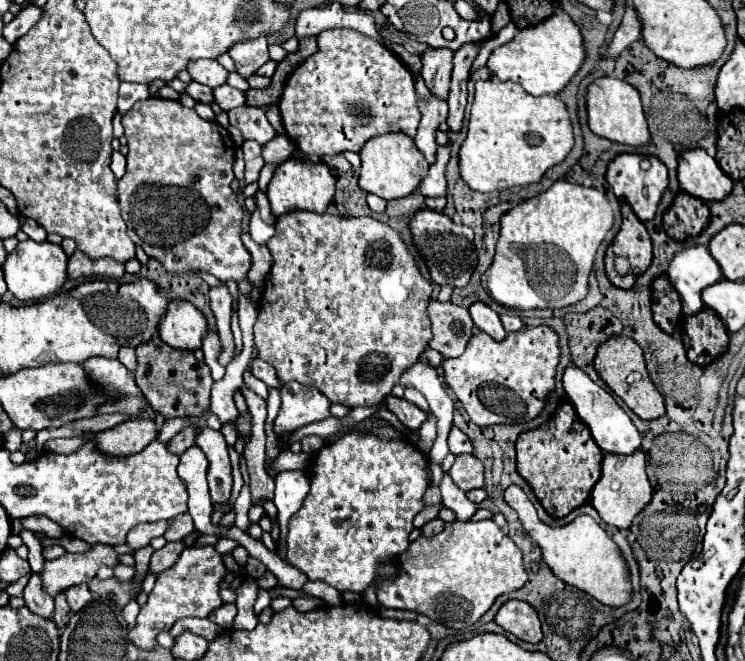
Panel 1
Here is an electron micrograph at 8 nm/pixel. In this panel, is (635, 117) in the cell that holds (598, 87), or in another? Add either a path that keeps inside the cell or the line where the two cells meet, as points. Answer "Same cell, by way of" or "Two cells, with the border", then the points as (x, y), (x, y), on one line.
Same cell, by way of (615, 101)

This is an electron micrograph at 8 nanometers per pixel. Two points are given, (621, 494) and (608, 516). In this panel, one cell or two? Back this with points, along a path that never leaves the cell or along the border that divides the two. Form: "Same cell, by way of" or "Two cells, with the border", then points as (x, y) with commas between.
Same cell, by way of (621, 508)

